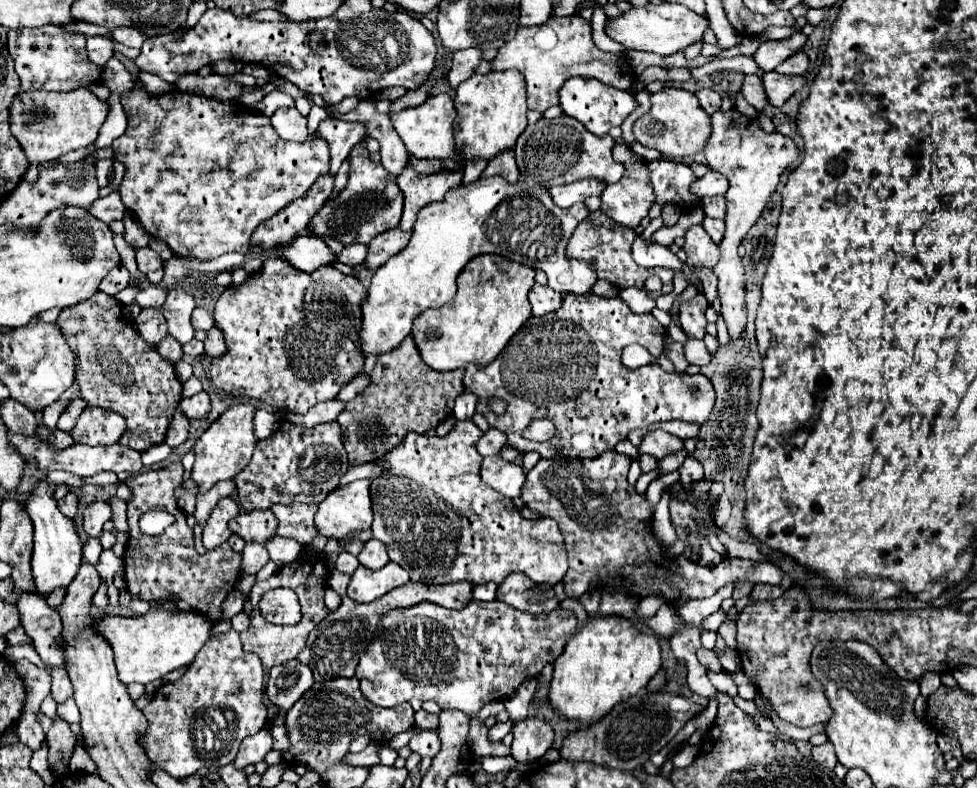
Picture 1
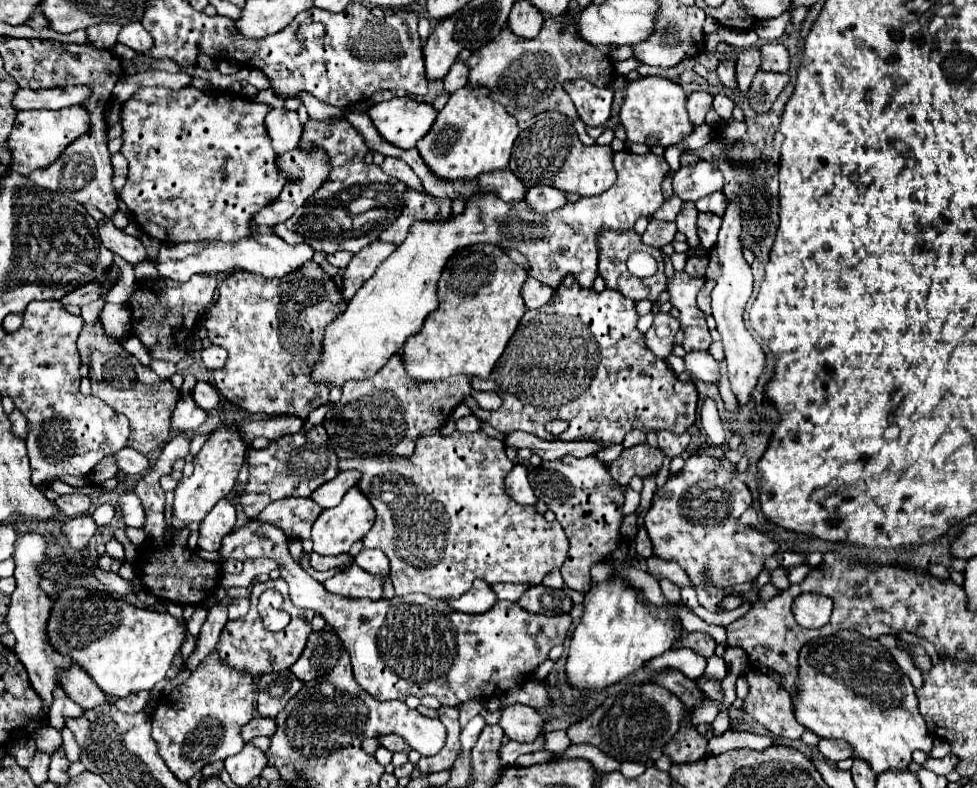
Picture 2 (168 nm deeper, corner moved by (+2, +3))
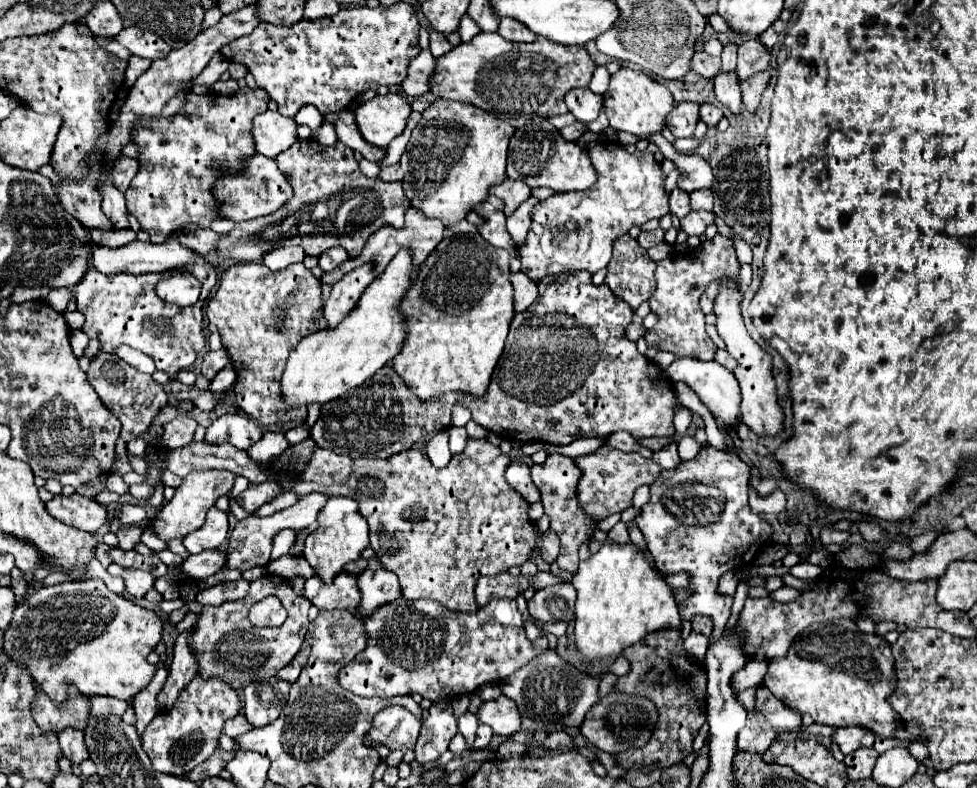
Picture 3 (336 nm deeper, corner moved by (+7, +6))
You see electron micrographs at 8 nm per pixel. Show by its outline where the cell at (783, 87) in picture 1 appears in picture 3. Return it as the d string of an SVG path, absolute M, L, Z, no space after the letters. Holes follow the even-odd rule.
M762 71L762 73L754 73L752 77L740 83L742 103L748 111L756 111L762 91L768 87L768 81L770 81L770 71Z

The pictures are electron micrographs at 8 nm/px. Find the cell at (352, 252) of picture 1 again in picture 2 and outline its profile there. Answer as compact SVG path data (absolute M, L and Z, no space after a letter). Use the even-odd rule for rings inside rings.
M335 252L335 254L329 254L327 256L327 262L331 262L333 266L337 266L337 268L345 268L347 264L349 264L349 260L351 260L351 252Z

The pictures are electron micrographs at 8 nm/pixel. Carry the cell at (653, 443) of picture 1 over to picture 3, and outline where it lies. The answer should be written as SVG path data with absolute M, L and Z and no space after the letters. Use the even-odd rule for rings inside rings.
M600 447L596 453L582 455L574 459L576 467L582 471L582 477L576 487L578 507L586 511L594 521L602 521L612 513L620 513L632 505L632 495L640 485L652 485L662 467L652 459L644 459L638 453L624 453L612 447Z

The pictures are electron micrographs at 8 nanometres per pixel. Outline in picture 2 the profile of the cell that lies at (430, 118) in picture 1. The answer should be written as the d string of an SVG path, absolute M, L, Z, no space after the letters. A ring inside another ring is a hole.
M391 98L375 104L369 116L379 134L397 148L411 150L431 130L437 118L437 110L429 102L417 102L411 98Z

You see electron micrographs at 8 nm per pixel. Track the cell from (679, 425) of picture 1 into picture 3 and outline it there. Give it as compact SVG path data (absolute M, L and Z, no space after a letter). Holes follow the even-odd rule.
M672 443L672 445L668 445L668 447L660 449L660 451L656 451L652 455L652 461L658 463L658 465L662 465L664 469L674 469L680 463L680 457L678 457L678 451L676 451L676 443Z

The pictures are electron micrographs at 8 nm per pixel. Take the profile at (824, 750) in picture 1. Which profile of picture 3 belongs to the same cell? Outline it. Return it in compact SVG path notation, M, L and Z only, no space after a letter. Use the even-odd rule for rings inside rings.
M846 727L846 729L836 729L836 733L832 735L832 741L838 743L838 747L842 749L844 755L852 753L854 749L860 747L872 747L874 745L876 735L870 729L864 727Z

